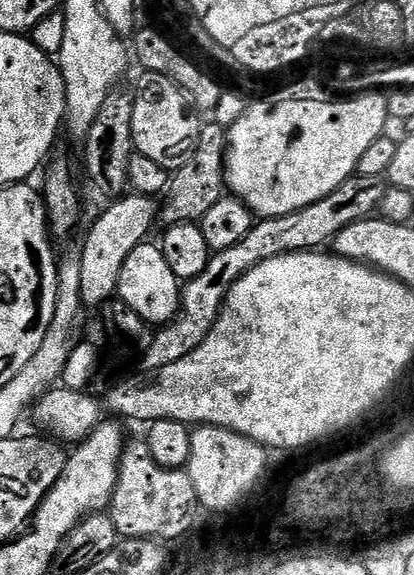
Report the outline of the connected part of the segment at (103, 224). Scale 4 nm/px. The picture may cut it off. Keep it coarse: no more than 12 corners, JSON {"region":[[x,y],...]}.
{"region":[[125,193],[78,251],[85,307],[116,294],[126,256],[158,222],[155,197]]}

